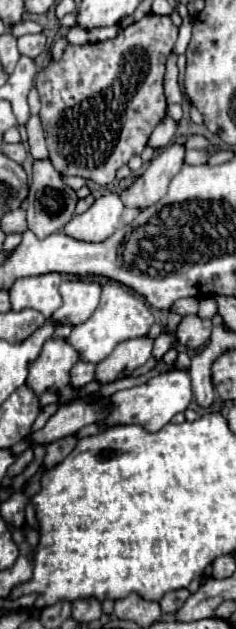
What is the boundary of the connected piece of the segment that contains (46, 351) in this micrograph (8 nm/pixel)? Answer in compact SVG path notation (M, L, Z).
M65 338L45 342L41 356L29 366L27 386L37 394L69 386L69 372L81 360L79 352Z

